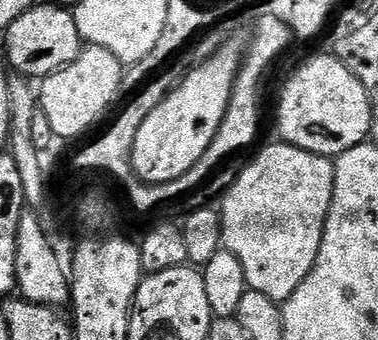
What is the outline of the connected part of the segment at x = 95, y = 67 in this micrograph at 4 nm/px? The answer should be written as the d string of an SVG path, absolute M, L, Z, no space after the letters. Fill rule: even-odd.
M94 46L84 47L79 57L69 66L57 70L53 74L42 77L37 88L37 99L45 118L49 118L49 126L56 137L63 140L75 140L83 136L103 116L103 111L121 96L119 87L123 81L125 65L109 50Z

